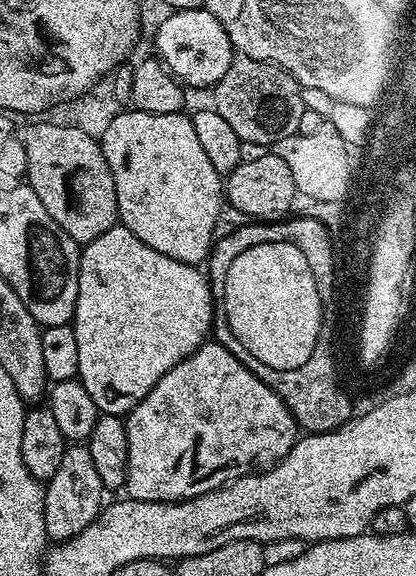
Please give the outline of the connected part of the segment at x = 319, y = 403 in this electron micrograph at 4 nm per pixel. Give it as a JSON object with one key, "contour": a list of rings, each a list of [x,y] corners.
{"contour":[[[246,221],[242,227],[235,229],[235,233],[216,240],[209,249],[207,278],[213,305],[214,308],[217,308],[213,312],[212,338],[216,342],[222,343],[255,377],[259,377],[267,386],[273,388],[274,393],[283,401],[283,405],[287,405],[291,417],[297,422],[297,426],[302,432],[334,431],[335,428],[342,427],[344,423],[349,422],[355,407],[353,403],[347,407],[337,407],[337,391],[333,391],[333,383],[329,383],[329,371],[325,371],[325,375],[317,375],[317,367],[313,367],[313,363],[304,363],[299,365],[299,369],[290,371],[280,371],[271,369],[271,365],[263,365],[263,361],[251,357],[251,353],[247,353],[247,349],[243,349],[243,345],[239,345],[235,333],[231,333],[224,310],[221,310],[225,306],[227,269],[231,269],[231,264],[234,263],[235,257],[239,257],[239,253],[247,253],[247,249],[253,247],[255,236],[253,236],[252,226],[254,227],[252,222]]]}

